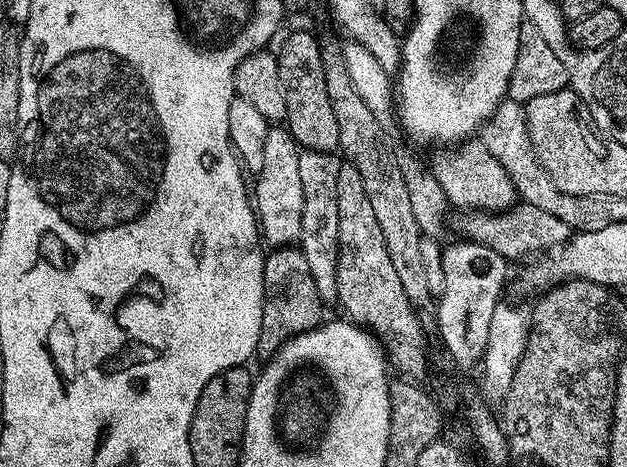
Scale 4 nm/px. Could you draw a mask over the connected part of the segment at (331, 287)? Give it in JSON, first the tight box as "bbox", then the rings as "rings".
{"bbox":[298,150,342,303],"rings":[[[300,150],[298,173],[302,180],[302,232],[298,249],[306,256],[310,264],[310,276],[314,276],[314,288],[318,288],[321,303],[335,303],[338,292],[338,272],[336,261],[340,245],[338,244],[338,172],[342,165],[339,153],[327,154],[318,150]]]}

